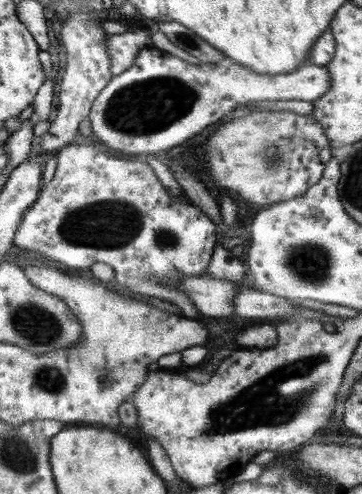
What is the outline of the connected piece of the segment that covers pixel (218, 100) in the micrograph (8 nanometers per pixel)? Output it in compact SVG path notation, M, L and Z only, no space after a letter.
M155 46L144 48L139 51L133 66L130 66L128 70L124 70L121 74L112 75L107 86L99 93L99 96L92 102L89 120L91 121L91 130L93 135L97 136L98 142L102 147L110 152L118 150L119 152L129 155L141 155L141 154L159 154L174 146L179 146L188 139L193 139L193 136L197 136L199 132L205 130L207 126L215 124L215 122L221 120L225 114L229 114L233 108L237 108L239 105L244 105L246 102L254 103L258 100L307 100L307 102L313 102L322 94L327 92L329 85L331 84L331 75L328 68L323 64L313 64L312 62L299 65L294 71L285 74L257 74L252 70L246 68L246 66L240 65L238 62L219 62L219 63L200 63L199 65L191 64L189 61L185 61L177 56L173 56L165 51L158 49Z

